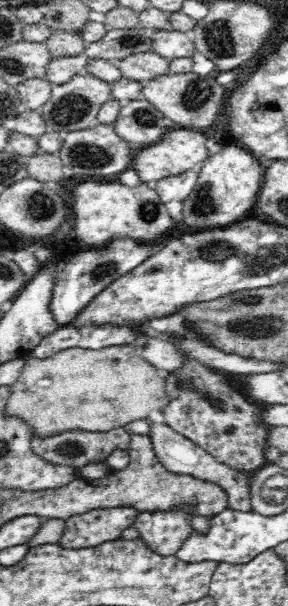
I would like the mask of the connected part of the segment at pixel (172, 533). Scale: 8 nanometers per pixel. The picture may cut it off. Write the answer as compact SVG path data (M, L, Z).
M171 507L169 510L138 512L132 526L150 550L161 556L173 556L193 532L189 521L193 517L181 507Z

